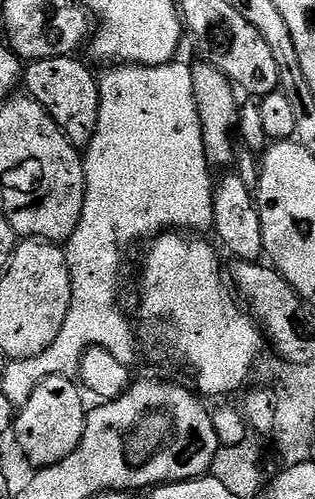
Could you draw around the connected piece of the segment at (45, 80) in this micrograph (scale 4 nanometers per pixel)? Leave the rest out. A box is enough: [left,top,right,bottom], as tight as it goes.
[24,57,100,148]

